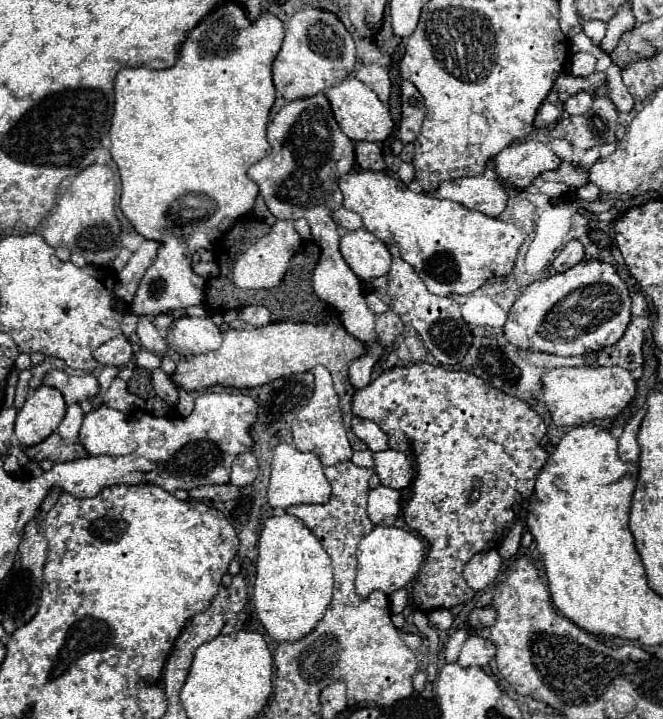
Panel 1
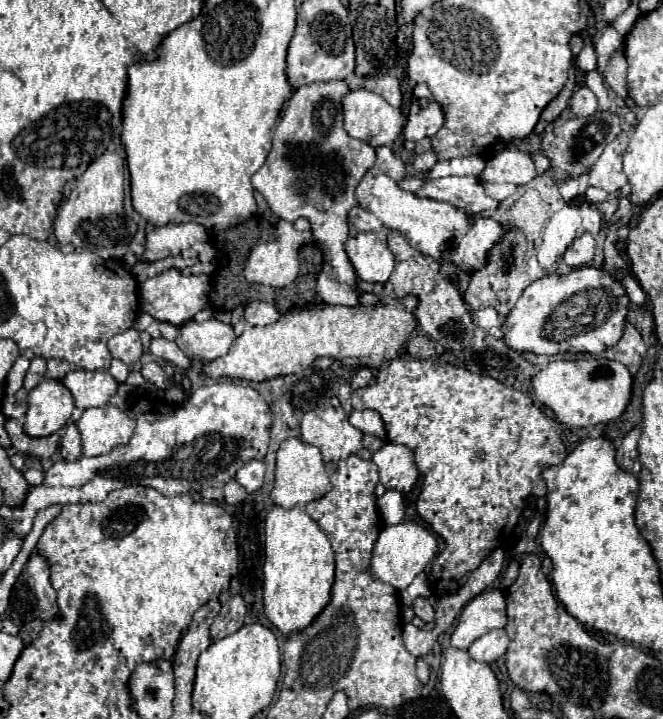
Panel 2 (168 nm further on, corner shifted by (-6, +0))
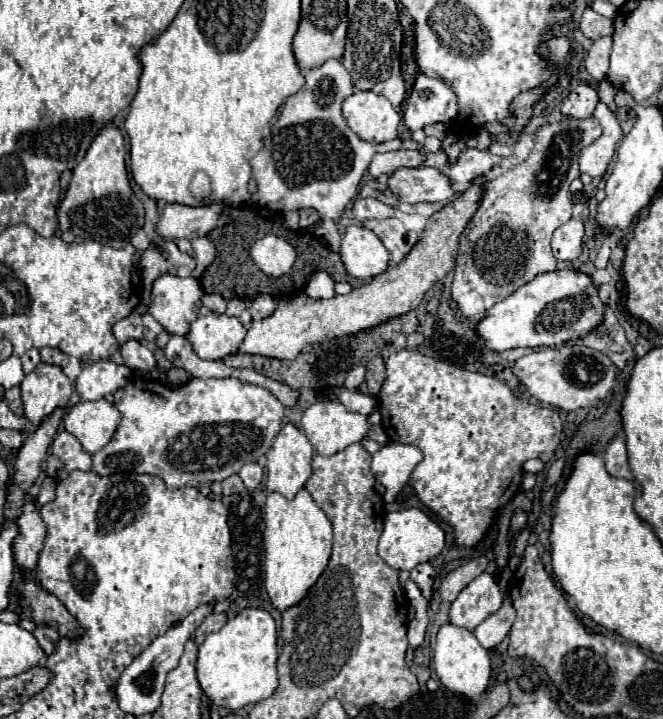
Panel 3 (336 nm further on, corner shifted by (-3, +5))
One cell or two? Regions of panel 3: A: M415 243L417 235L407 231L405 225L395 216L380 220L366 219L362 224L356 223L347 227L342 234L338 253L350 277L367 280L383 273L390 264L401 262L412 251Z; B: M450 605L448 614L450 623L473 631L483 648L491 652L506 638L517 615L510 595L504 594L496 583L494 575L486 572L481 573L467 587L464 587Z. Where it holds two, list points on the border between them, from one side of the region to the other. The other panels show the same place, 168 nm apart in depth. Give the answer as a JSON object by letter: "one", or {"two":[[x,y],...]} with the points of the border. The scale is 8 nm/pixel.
{"A":{"two":[[361,224],[366,226],[382,242],[389,253],[390,263]]},"B":{"two":[[504,594],[498,609],[485,618],[473,631]]}}

